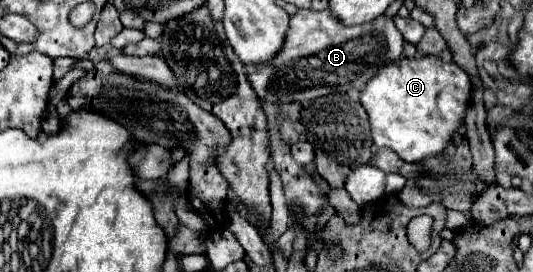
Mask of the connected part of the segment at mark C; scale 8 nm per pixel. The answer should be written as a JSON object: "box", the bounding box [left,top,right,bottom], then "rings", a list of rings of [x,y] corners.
{"box":[361,56,471,162],"rings":[[[401,56],[395,62],[385,62],[385,66],[367,82],[367,86],[361,90],[361,104],[365,112],[369,114],[369,124],[371,124],[371,134],[375,148],[391,148],[393,152],[399,154],[405,162],[417,162],[427,156],[439,156],[447,146],[459,144],[461,136],[457,134],[459,130],[459,118],[465,116],[469,108],[469,98],[471,98],[471,82],[467,74],[453,62],[443,62],[437,56],[423,56],[423,58],[405,58]]]}

